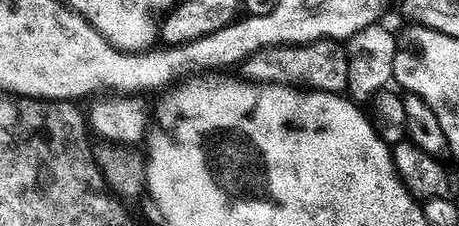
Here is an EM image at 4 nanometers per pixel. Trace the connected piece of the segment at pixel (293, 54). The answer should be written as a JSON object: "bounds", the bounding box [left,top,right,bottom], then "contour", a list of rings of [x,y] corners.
{"bounds":[242,38,350,93],"contour":[[[325,38],[313,43],[265,47],[264,50],[254,52],[242,63],[243,74],[253,81],[283,81],[294,87],[337,93],[348,90],[349,68],[350,55],[345,44]]]}

